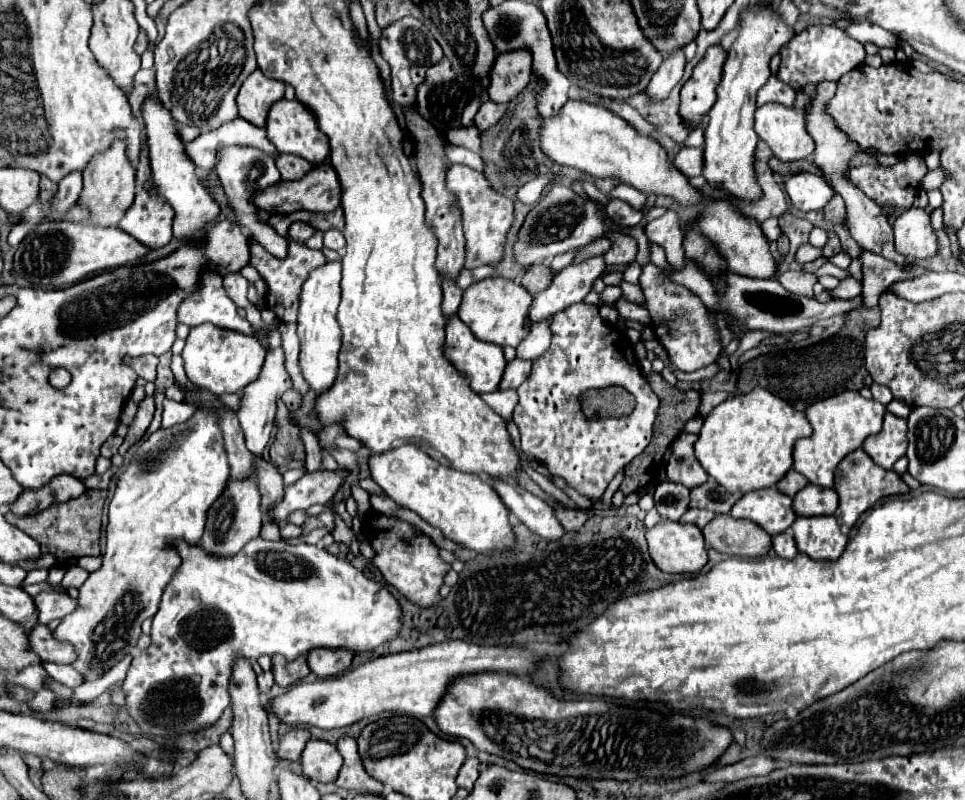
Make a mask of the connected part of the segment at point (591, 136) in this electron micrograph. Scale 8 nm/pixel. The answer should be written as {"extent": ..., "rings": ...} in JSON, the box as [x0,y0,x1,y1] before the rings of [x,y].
{"extent":[539,101,703,207],"rings":[[[567,101],[555,117],[543,119],[539,141],[543,153],[553,163],[579,169],[595,179],[617,177],[621,183],[629,183],[639,191],[671,195],[681,207],[697,205],[703,199],[703,195],[689,185],[685,175],[671,169],[665,149],[657,141],[639,135],[625,119],[601,105],[587,101]]]}

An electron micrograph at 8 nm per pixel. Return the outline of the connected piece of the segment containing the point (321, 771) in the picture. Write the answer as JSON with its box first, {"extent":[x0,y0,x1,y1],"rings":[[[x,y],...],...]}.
{"extent":[301,739,343,783],"rings":[[[309,739],[301,753],[303,773],[313,781],[321,781],[321,783],[335,781],[341,765],[343,765],[343,757],[339,755],[337,747],[327,741]]]}

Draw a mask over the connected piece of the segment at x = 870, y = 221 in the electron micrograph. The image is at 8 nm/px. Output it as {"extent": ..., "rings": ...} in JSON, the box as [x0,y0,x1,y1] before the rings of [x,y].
{"extent":[825,173,907,267],"rings":[[[825,173],[825,177],[827,177],[829,183],[835,187],[835,191],[839,191],[841,197],[845,199],[847,223],[849,223],[849,233],[851,233],[851,237],[853,237],[863,249],[867,249],[867,251],[871,251],[871,253],[877,253],[877,255],[881,255],[881,257],[885,257],[885,259],[889,259],[889,261],[893,261],[893,263],[897,263],[897,265],[901,265],[901,267],[907,267],[905,257],[899,255],[899,253],[895,251],[895,247],[893,247],[891,225],[887,223],[887,219],[885,219],[885,215],[883,215],[881,207],[879,207],[877,203],[871,203],[871,199],[867,199],[867,195],[863,195],[859,189],[851,187],[851,183],[847,183],[845,173],[843,173],[843,175],[835,175],[835,177],[829,177],[829,175]]]}

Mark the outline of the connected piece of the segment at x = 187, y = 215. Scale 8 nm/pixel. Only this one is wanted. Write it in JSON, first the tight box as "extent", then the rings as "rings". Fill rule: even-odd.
{"extent":[143,95,219,235],"rings":[[[157,95],[149,97],[143,105],[143,125],[147,133],[147,147],[153,171],[153,183],[157,191],[167,199],[167,203],[175,209],[173,235],[199,235],[203,227],[211,223],[219,215],[219,205],[209,195],[209,191],[199,183],[199,175],[195,167],[191,167],[191,159],[183,155],[183,141],[179,139],[171,113],[161,107]]]}

